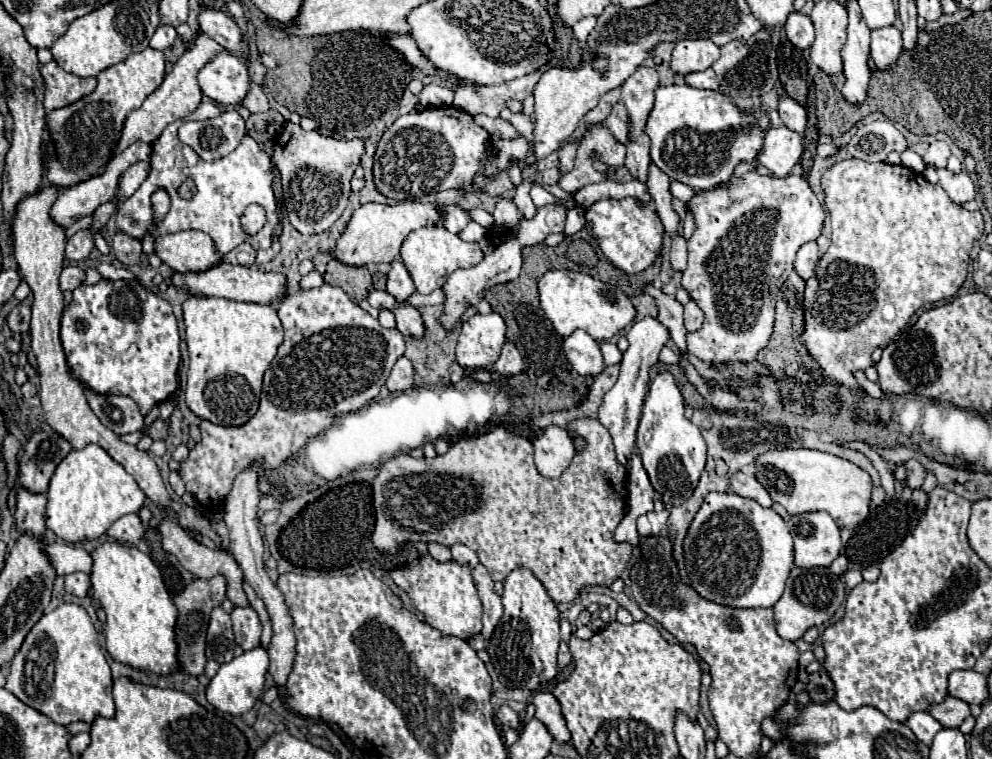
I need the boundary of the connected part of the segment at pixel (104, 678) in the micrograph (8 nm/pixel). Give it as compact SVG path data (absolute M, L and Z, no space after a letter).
M64 603L54 611L46 613L26 635L20 651L14 655L8 671L6 689L14 693L22 703L38 709L40 713L48 715L54 723L70 725L76 721L92 723L96 717L112 719L116 713L114 699L112 699L112 677L108 661L98 645L98 633L88 617L88 613L74 603Z

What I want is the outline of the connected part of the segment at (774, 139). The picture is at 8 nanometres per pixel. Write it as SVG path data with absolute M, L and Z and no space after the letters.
M770 127L762 153L758 153L758 163L774 173L774 177L784 179L792 167L800 161L804 151L802 137L788 127Z

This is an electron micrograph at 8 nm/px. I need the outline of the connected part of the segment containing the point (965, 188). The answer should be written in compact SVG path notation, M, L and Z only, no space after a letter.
M926 169L924 177L930 183L938 183L942 185L942 189L948 193L948 197L952 199L954 205L962 207L966 201L972 201L976 197L976 187L972 183L972 179L968 177L968 173L960 171L960 173L950 173L948 169Z

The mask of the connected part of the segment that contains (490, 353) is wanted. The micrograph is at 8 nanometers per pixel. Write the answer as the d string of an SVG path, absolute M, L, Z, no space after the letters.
M498 313L472 315L460 331L456 363L464 369L492 369L506 341L506 323Z

